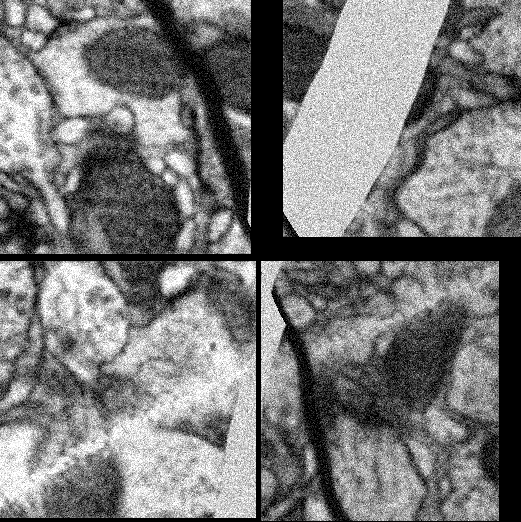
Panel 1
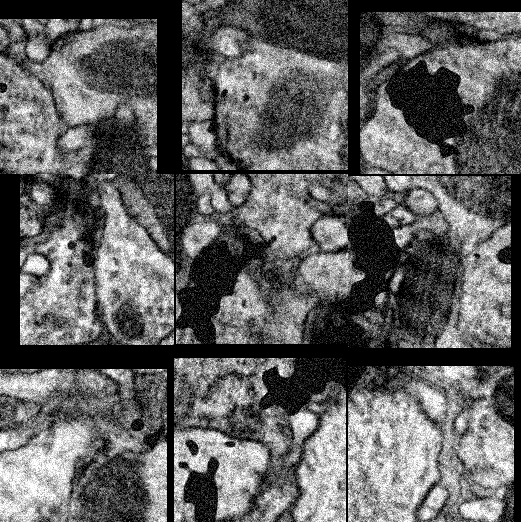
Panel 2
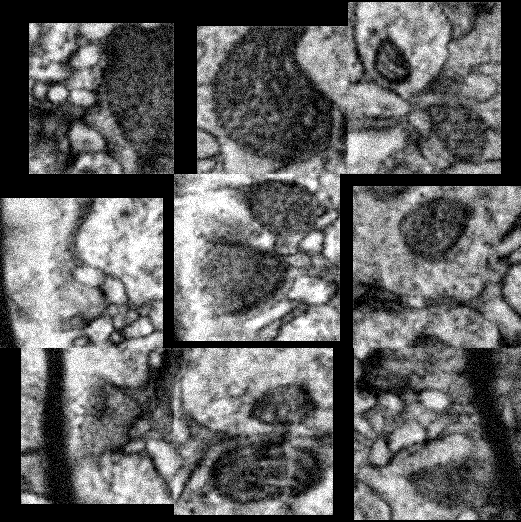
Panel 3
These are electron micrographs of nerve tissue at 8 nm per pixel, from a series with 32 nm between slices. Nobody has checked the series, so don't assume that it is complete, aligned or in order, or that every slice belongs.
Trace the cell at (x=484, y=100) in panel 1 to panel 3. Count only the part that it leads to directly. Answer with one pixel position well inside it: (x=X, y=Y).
(x=312, y=291)

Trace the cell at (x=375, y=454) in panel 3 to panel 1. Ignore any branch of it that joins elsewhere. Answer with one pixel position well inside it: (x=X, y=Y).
(x=34, y=41)

